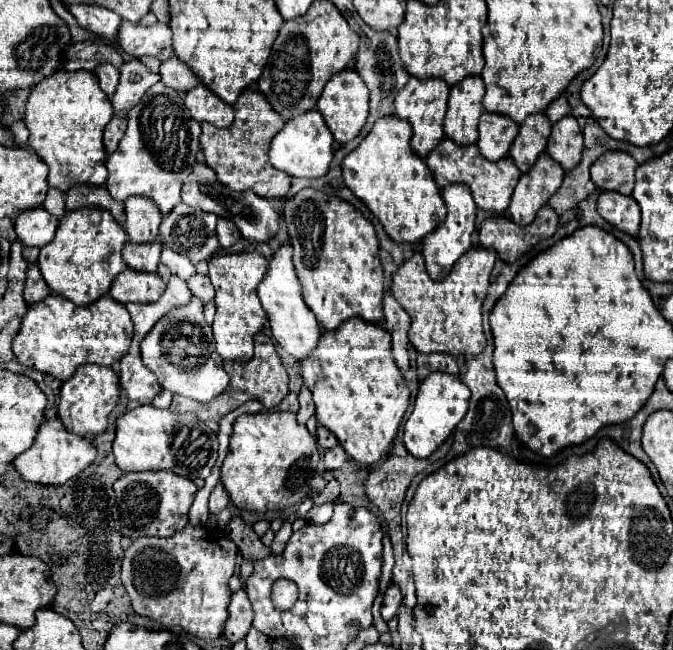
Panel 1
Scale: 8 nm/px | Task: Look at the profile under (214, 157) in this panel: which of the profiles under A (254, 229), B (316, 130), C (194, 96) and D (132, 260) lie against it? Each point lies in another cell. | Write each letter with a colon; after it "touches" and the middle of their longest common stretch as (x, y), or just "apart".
A: touches (234, 189)
B: touches (268, 154)
C: touches (222, 127)
D: apart

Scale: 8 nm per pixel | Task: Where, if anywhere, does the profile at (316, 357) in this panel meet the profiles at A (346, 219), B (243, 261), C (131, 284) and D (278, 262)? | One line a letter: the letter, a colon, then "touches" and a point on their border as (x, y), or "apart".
A: touches (348, 319)
B: apart
C: apart
D: touches (314, 347)

